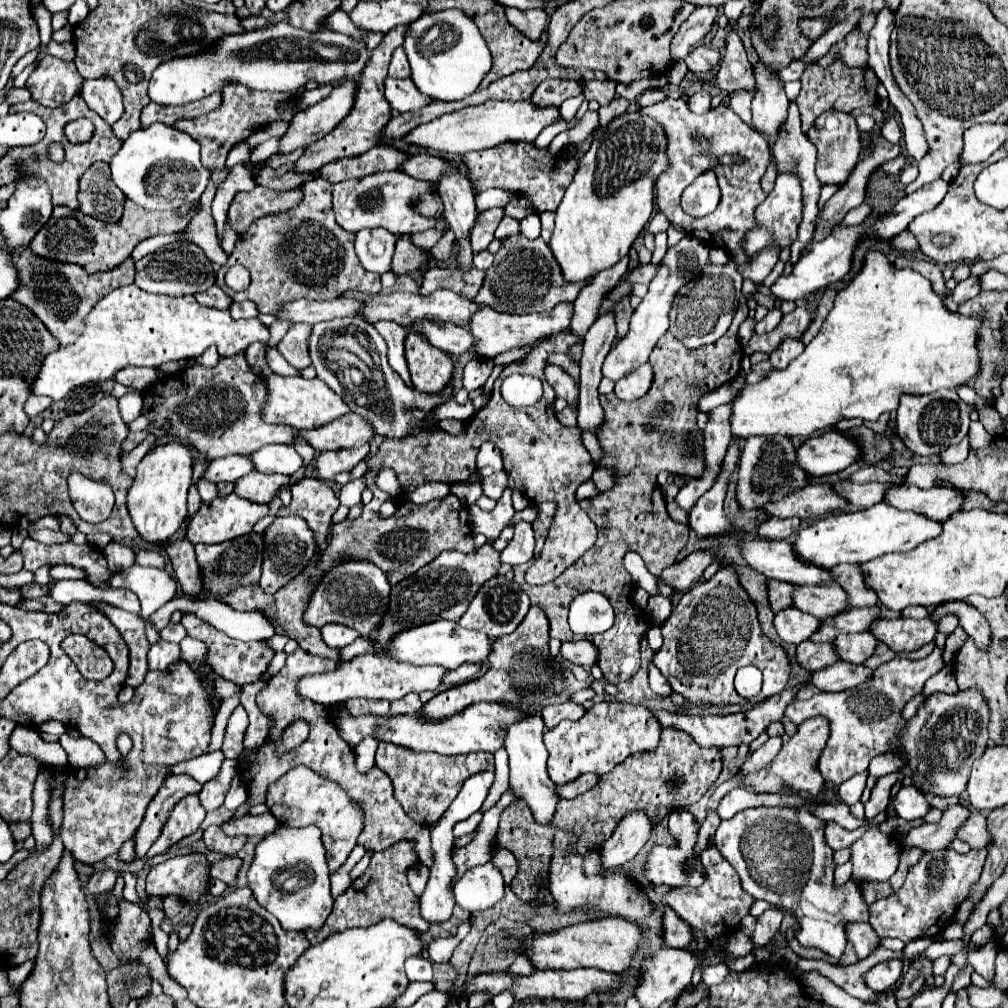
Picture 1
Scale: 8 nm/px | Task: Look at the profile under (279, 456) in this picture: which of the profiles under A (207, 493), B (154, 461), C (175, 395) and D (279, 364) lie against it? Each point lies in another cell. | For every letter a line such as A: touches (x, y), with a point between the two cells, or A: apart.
A: apart
B: apart
C: touches (270, 444)
D: apart

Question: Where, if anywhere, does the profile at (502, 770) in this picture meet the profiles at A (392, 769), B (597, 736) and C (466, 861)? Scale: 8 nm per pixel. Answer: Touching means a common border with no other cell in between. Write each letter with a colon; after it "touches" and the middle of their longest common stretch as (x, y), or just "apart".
A: touches (493, 761)
B: apart
C: touches (496, 802)

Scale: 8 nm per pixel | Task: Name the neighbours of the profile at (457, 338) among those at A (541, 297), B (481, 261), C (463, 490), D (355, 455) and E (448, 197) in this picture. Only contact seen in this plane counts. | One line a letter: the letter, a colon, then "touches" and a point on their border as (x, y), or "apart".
A: apart
B: apart
C: apart
D: apart
E: apart

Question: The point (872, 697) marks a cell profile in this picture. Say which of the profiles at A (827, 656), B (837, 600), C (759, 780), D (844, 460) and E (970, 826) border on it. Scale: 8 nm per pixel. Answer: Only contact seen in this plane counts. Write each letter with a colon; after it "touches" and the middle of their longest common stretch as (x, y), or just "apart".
A: apart
B: apart
C: touches (828, 741)
D: apart
E: apart

